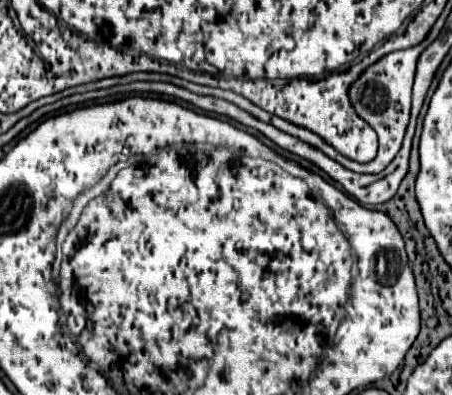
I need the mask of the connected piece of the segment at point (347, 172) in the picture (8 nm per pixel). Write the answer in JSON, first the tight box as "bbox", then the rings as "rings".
{"bbox":[287,137,413,205],"rings":[[[405,137],[405,139],[403,139],[403,145],[401,145],[401,149],[399,149],[399,153],[397,153],[397,157],[395,157],[395,169],[391,169],[391,173],[387,173],[387,169],[385,169],[385,171],[381,171],[381,173],[377,173],[377,175],[355,173],[355,171],[339,165],[335,159],[327,157],[323,151],[319,151],[319,149],[311,147],[311,145],[299,145],[299,149],[295,149],[295,145],[287,145],[287,151],[295,153],[295,155],[299,155],[299,157],[305,157],[305,159],[309,159],[311,163],[315,163],[317,167],[321,167],[329,177],[333,177],[337,183],[341,183],[341,185],[345,187],[345,191],[351,193],[359,203],[363,203],[363,205],[377,205],[377,203],[389,201],[389,199],[397,193],[397,187],[399,187],[399,183],[401,183],[401,179],[405,177],[407,167],[409,167],[407,163],[409,163],[411,141],[413,141],[413,137]]]}

